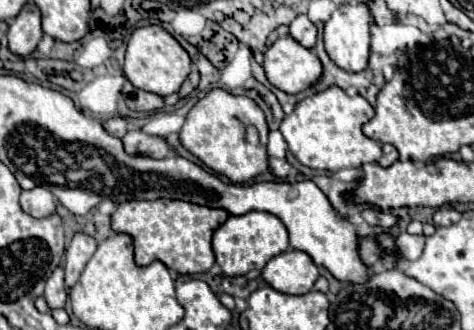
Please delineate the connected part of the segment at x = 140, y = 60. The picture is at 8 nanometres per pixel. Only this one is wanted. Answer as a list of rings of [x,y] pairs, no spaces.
[[[161,26],[137,28],[131,34],[131,38],[127,42],[123,74],[135,88],[141,88],[141,90],[147,90],[147,92],[153,92],[153,94],[159,94],[159,96],[169,96],[169,94],[173,94],[181,88],[189,70],[191,70],[189,54]]]

